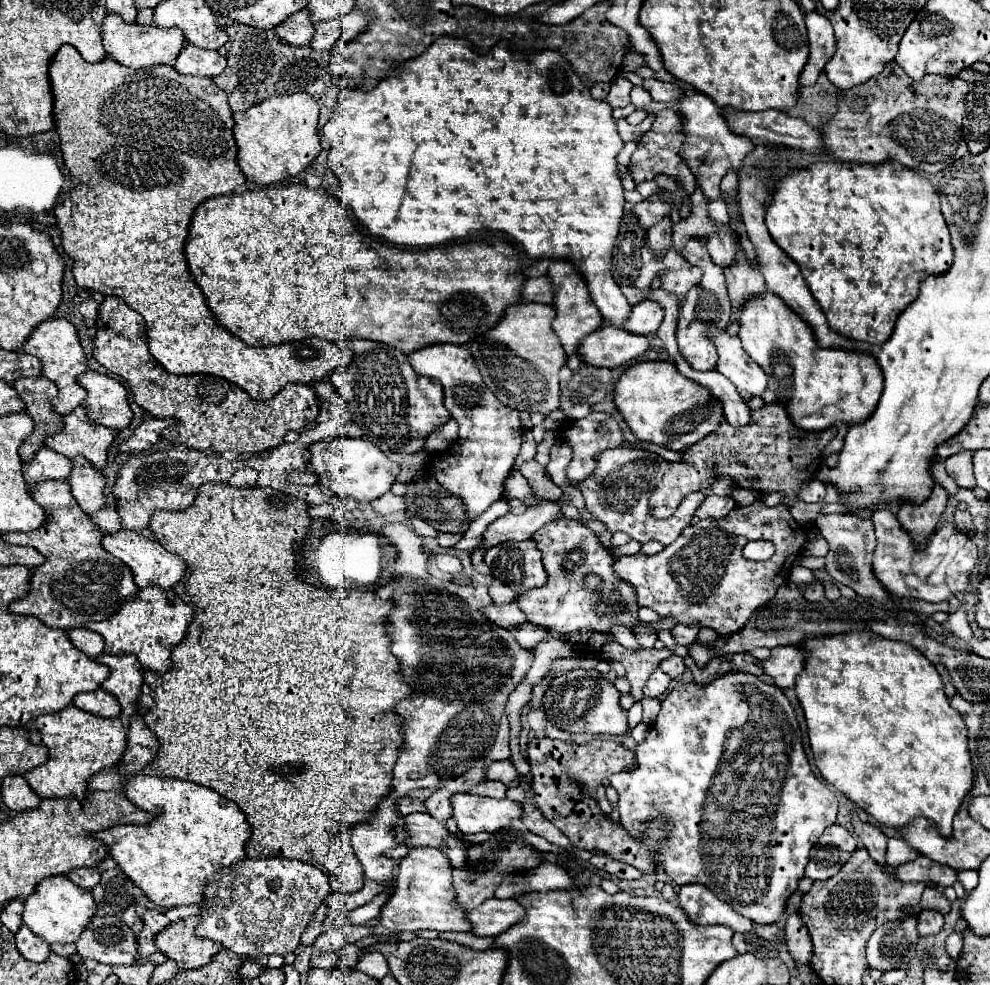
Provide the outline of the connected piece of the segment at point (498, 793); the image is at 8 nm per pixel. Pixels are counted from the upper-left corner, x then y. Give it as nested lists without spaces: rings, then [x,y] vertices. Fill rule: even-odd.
[[[482,781],[480,785],[476,785],[474,789],[470,789],[470,793],[474,795],[490,795],[494,799],[504,799],[506,797],[506,787],[504,783],[498,783],[498,781]]]

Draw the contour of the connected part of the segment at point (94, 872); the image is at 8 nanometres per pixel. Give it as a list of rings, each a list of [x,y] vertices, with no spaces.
[[[78,867],[78,869],[72,869],[66,877],[70,877],[76,885],[84,889],[92,889],[100,881],[100,871],[96,867]]]

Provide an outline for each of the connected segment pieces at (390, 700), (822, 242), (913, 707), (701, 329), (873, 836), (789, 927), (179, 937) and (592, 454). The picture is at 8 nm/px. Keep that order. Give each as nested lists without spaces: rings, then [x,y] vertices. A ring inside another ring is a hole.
[[[208,483],[208,485],[202,485],[202,487],[200,487],[200,491],[198,491],[198,497],[196,497],[196,501],[194,501],[194,505],[192,505],[192,507],[190,507],[190,509],[186,509],[186,511],[178,511],[178,513],[170,513],[170,511],[158,511],[158,513],[154,513],[154,515],[152,515],[152,519],[150,519],[150,531],[152,531],[152,533],[154,533],[154,535],[156,535],[156,539],[158,539],[158,541],[160,541],[160,543],[162,543],[162,547],[166,547],[166,549],[168,549],[168,551],[172,551],[172,553],[176,553],[176,555],[178,555],[178,557],[182,557],[182,559],[184,559],[184,563],[186,563],[186,567],[188,567],[188,569],[186,569],[186,575],[184,575],[184,577],[182,577],[182,581],[180,581],[180,583],[178,583],[178,585],[176,585],[176,587],[174,587],[174,591],[176,591],[176,593],[178,593],[178,597],[180,597],[180,599],[182,599],[182,601],[186,601],[186,603],[190,603],[190,607],[192,607],[192,609],[194,609],[194,619],[192,619],[192,625],[190,625],[190,627],[188,627],[188,635],[186,635],[186,639],[184,639],[184,641],[182,641],[182,643],[180,643],[180,645],[178,645],[178,647],[176,647],[176,649],[174,649],[174,651],[172,651],[172,663],[174,663],[174,665],[172,665],[172,669],[170,669],[170,671],[166,671],[166,673],[162,673],[162,675],[160,675],[160,673],[152,673],[152,671],[144,671],[144,685],[142,685],[142,695],[140,695],[140,701],[138,701],[138,705],[140,705],[140,707],[146,707],[146,713],[144,713],[144,719],[146,719],[146,725],[148,725],[148,727],[150,727],[150,729],[152,729],[152,731],[154,731],[154,733],[156,733],[156,737],[158,737],[158,741],[160,741],[160,745],[162,745],[162,747],[160,747],[160,751],[158,751],[158,757],[156,757],[156,759],[154,759],[154,761],[152,761],[152,763],[148,763],[148,765],[146,765],[146,767],[144,767],[144,771],[142,771],[142,773],[144,773],[144,775],[154,775],[154,777],[174,777],[174,779],[188,779],[188,781],[194,781],[194,783],[198,783],[198,785],[206,785],[206,787],[210,787],[210,789],[214,789],[214,791],[218,791],[218,793],[222,793],[222,797],[226,797],[226,799],[232,799],[232,801],[236,801],[236,803],[238,803],[238,805],[240,805],[240,809],[242,809],[242,811],[244,811],[244,813],[246,813],[246,819],[248,819],[248,823],[250,823],[250,825],[252,825],[252,837],[250,837],[250,841],[248,841],[248,845],[246,845],[246,853],[248,853],[248,857],[252,857],[252,859],[264,859],[264,857],[270,857],[270,855],[280,855],[280,857],[286,857],[286,859],[298,859],[298,861],[306,861],[306,863],[308,863],[308,865],[314,865],[314,867],[318,867],[318,869],[322,869],[322,871],[324,871],[324,873],[326,873],[326,875],[328,875],[328,879],[330,879],[330,889],[332,889],[332,891],[348,891],[348,893],[352,893],[352,891],[358,891],[358,889],[362,889],[362,885],[364,885],[364,867],[362,867],[362,863],[360,863],[360,861],[358,861],[358,859],[356,859],[356,855],[354,855],[354,851],[352,851],[352,849],[350,849],[350,825],[352,825],[352,827],[354,827],[354,825],[358,825],[358,823],[360,823],[360,821],[368,821],[368,819],[374,819],[374,817],[376,817],[376,809],[378,809],[378,805],[380,805],[380,801],[382,801],[382,799],[384,799],[384,797],[388,797],[388,795],[390,795],[390,793],[392,793],[392,769],[394,769],[394,763],[396,763],[396,759],[398,759],[398,757],[400,757],[400,755],[402,755],[402,749],[404,749],[404,747],[402,747],[402,745],[404,745],[404,731],[402,731],[402,723],[404,723],[404,719],[400,719],[400,715],[398,715],[398,713],[396,713],[396,705],[398,705],[398,703],[400,703],[400,701],[402,701],[402,699],[406,699],[406,697],[408,697],[408,695],[410,695],[410,693],[412,693],[412,689],[410,689],[410,685],[408,685],[408,683],[406,683],[406,679],[404,679],[404,675],[402,675],[402,671],[400,671],[400,663],[398,663],[398,659],[396,659],[396,657],[394,657],[394,655],[392,655],[392,651],[390,651],[390,647],[392,647],[392,637],[390,637],[390,635],[388,635],[388,631],[386,631],[386,627],[388,627],[388,625],[390,625],[390,621],[388,621],[388,617],[390,617],[390,613],[392,613],[392,611],[394,611],[394,601],[392,601],[392,599],[380,599],[380,597],[378,597],[378,595],[376,595],[376,593],[374,593],[374,591],[368,591],[368,589],[338,589],[338,587],[324,587],[324,585],[320,585],[320,581],[318,581],[318,579],[316,579],[316,577],[314,577],[314,571],[310,571],[310,569],[306,569],[306,565],[304,565],[304,559],[302,559],[302,555],[304,555],[304,553],[302,553],[302,551],[304,551],[304,547],[306,547],[306,537],[308,537],[308,535],[310,535],[310,525],[312,525],[312,517],[310,517],[310,515],[308,515],[308,503],[304,503],[304,501],[302,501],[302,499],[298,499],[298,497],[290,497],[290,495],[286,495],[286,493],[282,493],[282,491],[278,491],[278,489],[272,489],[272,487],[234,487],[234,485],[230,485],[230,483]],[[300,627],[306,627],[306,687],[300,687],[300,681],[298,681],[298,673],[296,673],[296,675],[292,675],[292,673],[294,673],[294,667],[300,667],[300,661],[302,661],[302,659],[298,659],[298,653],[296,653],[296,657],[294,657],[294,653],[292,653],[292,655],[290,655],[290,637],[288,637],[288,629],[290,629],[290,633],[294,633],[294,631],[298,631],[298,629],[300,629]],[[292,795],[306,795],[306,815],[304,815],[304,821],[302,821],[302,823],[300,823],[300,827],[298,827],[298,833],[296,833],[296,835],[294,835],[294,831],[292,831],[292,833],[290,833],[290,829],[288,829],[288,831],[284,831],[284,837],[286,837],[286,845],[284,845],[284,839],[282,839],[282,835],[278,835],[278,825],[280,825],[280,819],[278,819],[278,817],[280,817],[280,811],[282,811],[282,809],[284,809],[284,805],[288,805],[288,803],[290,803],[290,797],[292,797]],[[298,835],[300,835],[300,837],[302,837],[302,841],[298,841],[298,839],[296,839],[296,841],[294,841],[294,837],[298,837]]]
[[[886,159],[884,163],[842,163],[842,161],[828,161],[828,163],[812,163],[810,167],[802,167],[802,169],[794,169],[790,173],[786,173],[778,185],[774,187],[774,195],[766,207],[766,227],[772,235],[772,239],[778,243],[780,249],[784,249],[786,255],[790,255],[790,259],[794,259],[804,275],[804,281],[808,283],[814,299],[818,301],[818,305],[822,307],[822,311],[826,313],[828,325],[836,331],[846,335],[848,339],[856,339],[856,341],[866,341],[866,343],[884,343],[894,329],[894,323],[898,319],[898,315],[920,295],[920,283],[928,277],[928,275],[936,275],[942,273],[950,267],[952,263],[952,243],[950,243],[950,229],[946,225],[946,219],[940,211],[940,197],[934,191],[932,183],[918,175],[916,171],[908,169],[902,163],[896,163],[896,159]]]
[[[852,631],[846,635],[832,635],[832,637],[816,637],[816,639],[806,639],[802,643],[808,651],[806,657],[806,667],[802,675],[796,679],[796,695],[800,699],[800,705],[804,709],[806,725],[808,725],[808,735],[810,735],[810,747],[814,753],[814,763],[820,771],[820,775],[832,783],[838,791],[844,791],[856,805],[866,809],[878,823],[894,829],[906,827],[912,819],[924,817],[936,823],[938,833],[944,839],[952,839],[952,819],[958,813],[962,799],[970,793],[972,789],[972,759],[968,753],[968,743],[966,743],[966,723],[958,711],[950,705],[946,693],[944,693],[944,683],[942,677],[938,675],[936,667],[912,645],[902,643],[902,641],[890,641],[880,635],[870,635],[868,631]]]
[[[690,237],[684,251],[682,251],[682,257],[688,263],[700,267],[704,271],[704,275],[702,275],[702,281],[696,287],[692,287],[686,295],[686,301],[684,301],[684,305],[680,309],[680,317],[678,317],[676,339],[678,339],[680,353],[686,357],[686,361],[698,371],[708,371],[708,369],[714,369],[716,361],[718,361],[718,353],[716,353],[712,339],[708,337],[708,331],[710,329],[722,329],[722,331],[728,329],[730,315],[732,315],[732,301],[728,297],[728,285],[726,285],[726,277],[722,273],[722,267],[712,263],[706,247],[702,245],[702,237],[700,239]]]
[[[852,811],[852,827],[854,827],[856,837],[860,837],[862,845],[870,851],[872,859],[874,859],[876,863],[880,863],[890,875],[894,875],[894,871],[892,871],[890,867],[886,867],[886,863],[884,863],[884,853],[886,853],[888,837],[886,837],[876,825],[872,825],[872,823],[862,823],[862,821],[858,819],[858,813],[854,813],[854,811]]]
[[[790,915],[786,921],[786,945],[794,959],[798,959],[802,963],[810,961],[810,951],[812,951],[810,935],[808,935],[802,919],[798,919],[798,915]]]
[[[192,915],[182,921],[170,923],[166,931],[156,935],[156,947],[170,959],[174,959],[182,969],[198,969],[210,963],[210,959],[222,949],[222,943],[194,935],[200,921],[200,915]]]
[[[592,411],[584,419],[564,421],[560,435],[572,447],[572,461],[570,461],[568,471],[566,471],[566,475],[570,479],[586,479],[596,469],[598,455],[602,451],[624,445],[624,433],[618,427],[618,421],[612,415],[600,413],[600,411]],[[600,419],[608,421],[610,431],[612,431],[610,437],[600,437],[596,433]]]

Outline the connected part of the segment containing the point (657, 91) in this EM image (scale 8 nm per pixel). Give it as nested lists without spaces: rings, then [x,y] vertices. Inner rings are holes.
[[[644,79],[644,89],[652,95],[654,101],[662,103],[674,103],[684,97],[684,91],[678,87],[678,83],[666,83],[660,79]]]

